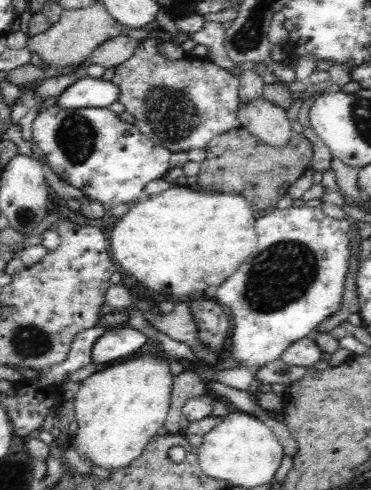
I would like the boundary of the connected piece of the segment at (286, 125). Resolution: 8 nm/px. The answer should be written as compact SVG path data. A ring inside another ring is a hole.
M249 98L243 100L234 111L234 115L238 117L238 122L248 130L252 135L255 135L259 140L273 147L285 147L291 140L292 131L291 122L286 116L286 108L281 107L264 98Z

